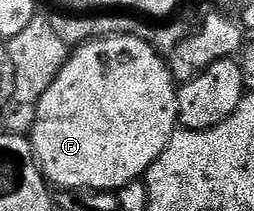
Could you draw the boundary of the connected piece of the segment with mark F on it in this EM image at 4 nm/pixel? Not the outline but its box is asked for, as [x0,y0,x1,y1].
[30,37,180,191]

